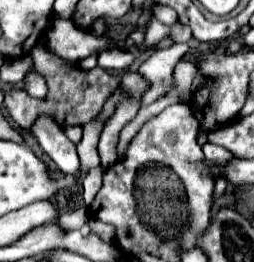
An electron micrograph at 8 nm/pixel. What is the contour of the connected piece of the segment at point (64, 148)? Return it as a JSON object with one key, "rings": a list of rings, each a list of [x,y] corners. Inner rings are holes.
{"rings":[[[39,118],[39,122],[35,122],[35,126],[31,128],[31,134],[39,140],[41,148],[63,174],[75,176],[79,172],[81,162],[75,144],[65,136],[63,130],[59,130],[59,126],[55,126],[55,122],[51,122],[51,118]]]}

